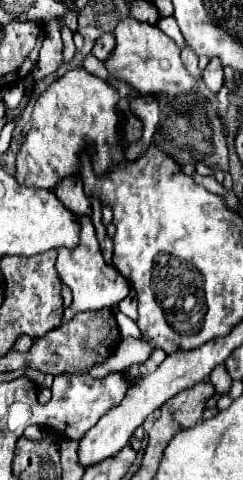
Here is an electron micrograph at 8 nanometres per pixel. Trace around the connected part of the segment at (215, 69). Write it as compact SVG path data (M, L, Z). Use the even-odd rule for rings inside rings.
M210 60L206 70L204 70L204 82L206 82L206 88L216 94L220 88L222 88L222 80L224 80L224 68L222 68L222 62L220 60Z

